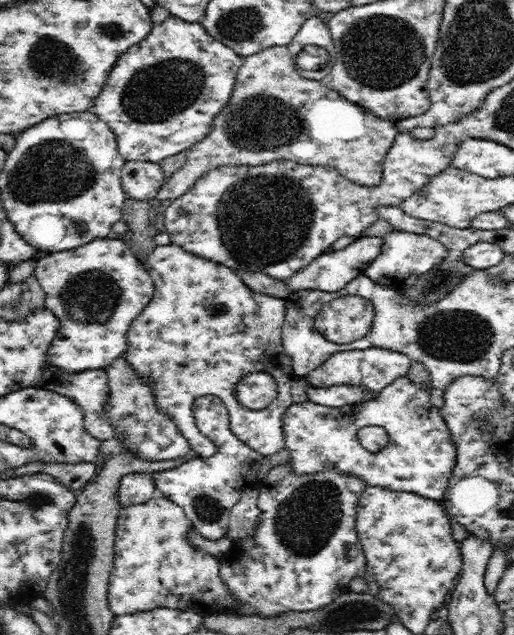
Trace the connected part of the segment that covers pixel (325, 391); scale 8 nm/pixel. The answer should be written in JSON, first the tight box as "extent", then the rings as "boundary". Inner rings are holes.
{"extent":[306,384,377,408],"boundary":[[[309,384],[306,392],[311,402],[337,408],[370,401],[377,396],[377,394],[373,394],[372,392],[366,392],[362,387],[351,386],[349,384],[329,386],[329,388],[317,388]]]}

